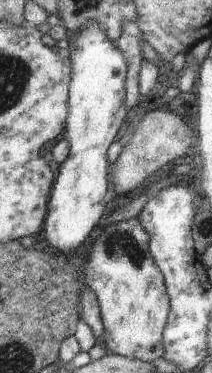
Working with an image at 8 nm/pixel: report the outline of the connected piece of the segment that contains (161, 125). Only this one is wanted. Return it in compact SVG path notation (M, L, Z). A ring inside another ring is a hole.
M169 109L149 111L135 127L131 138L110 167L114 193L127 194L129 190L140 188L149 176L168 168L175 158L183 156L187 148L193 150L195 133L190 127L188 121L181 120Z

